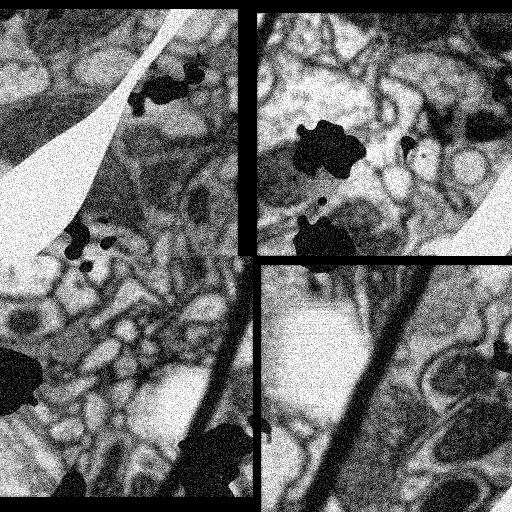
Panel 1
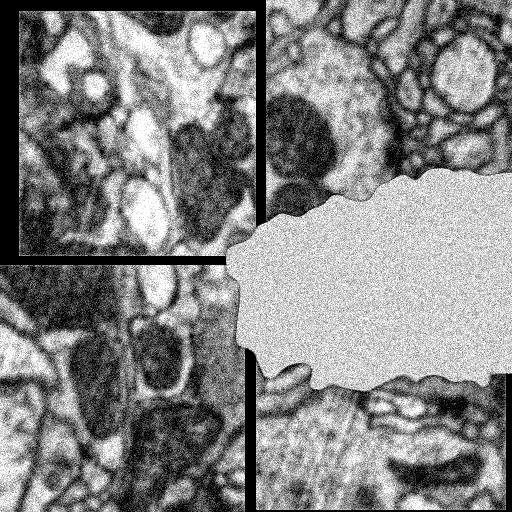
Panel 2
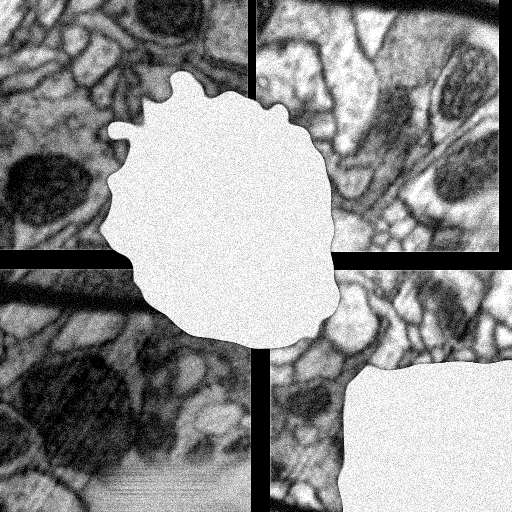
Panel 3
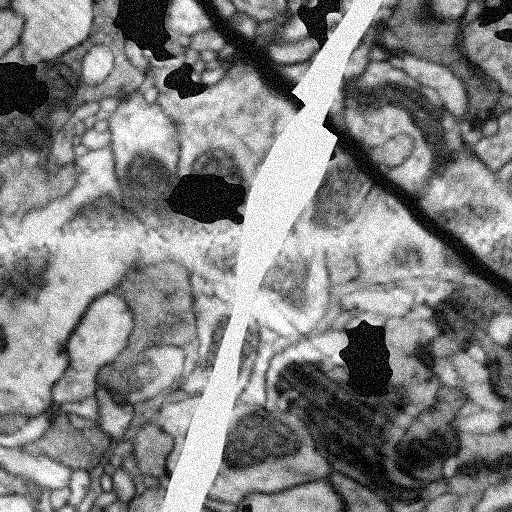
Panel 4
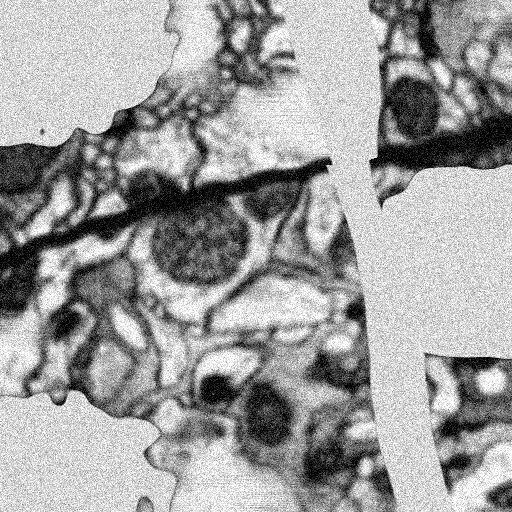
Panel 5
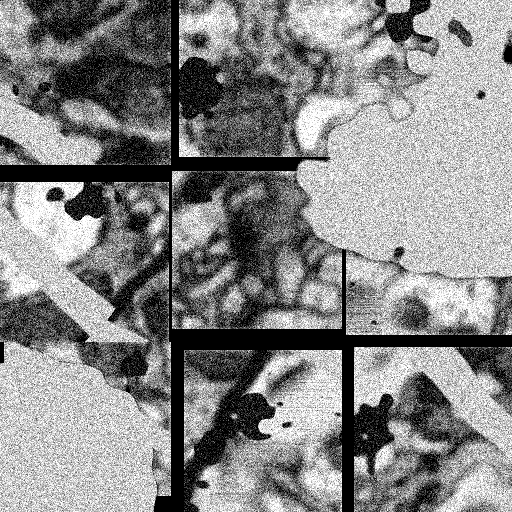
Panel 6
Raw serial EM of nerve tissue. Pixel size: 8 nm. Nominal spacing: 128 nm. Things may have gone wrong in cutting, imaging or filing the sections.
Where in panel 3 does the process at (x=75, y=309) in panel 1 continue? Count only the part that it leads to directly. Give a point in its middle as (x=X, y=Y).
(x=322, y=361)

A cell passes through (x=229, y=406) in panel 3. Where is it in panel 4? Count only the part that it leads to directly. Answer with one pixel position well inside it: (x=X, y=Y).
(x=486, y=422)

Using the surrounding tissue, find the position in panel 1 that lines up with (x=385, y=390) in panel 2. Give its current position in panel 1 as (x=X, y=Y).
(x=55, y=456)

